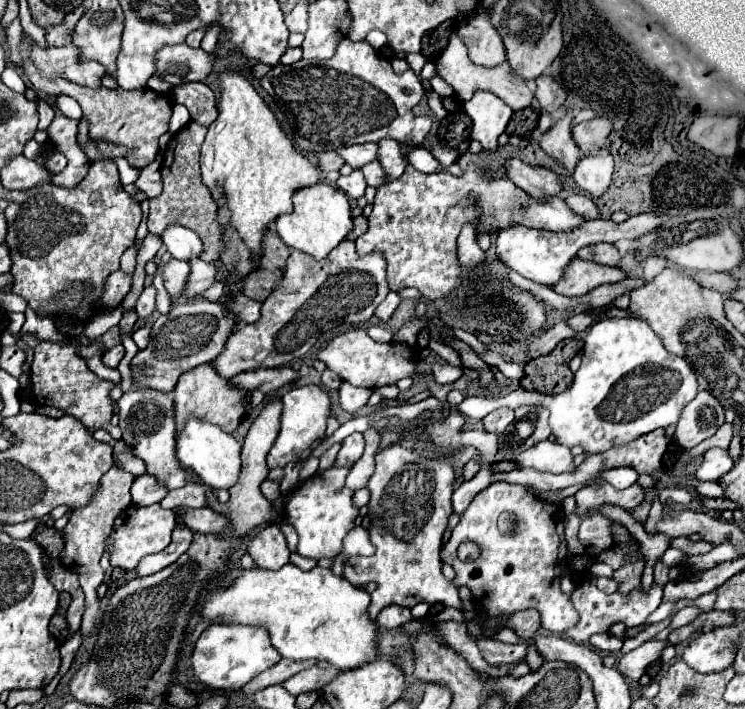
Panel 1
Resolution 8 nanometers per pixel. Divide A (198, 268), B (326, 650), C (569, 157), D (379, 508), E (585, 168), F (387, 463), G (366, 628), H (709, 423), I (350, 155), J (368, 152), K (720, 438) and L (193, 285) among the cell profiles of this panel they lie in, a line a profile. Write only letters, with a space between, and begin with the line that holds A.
A L
B G
C
D F
E
H
I J
K

